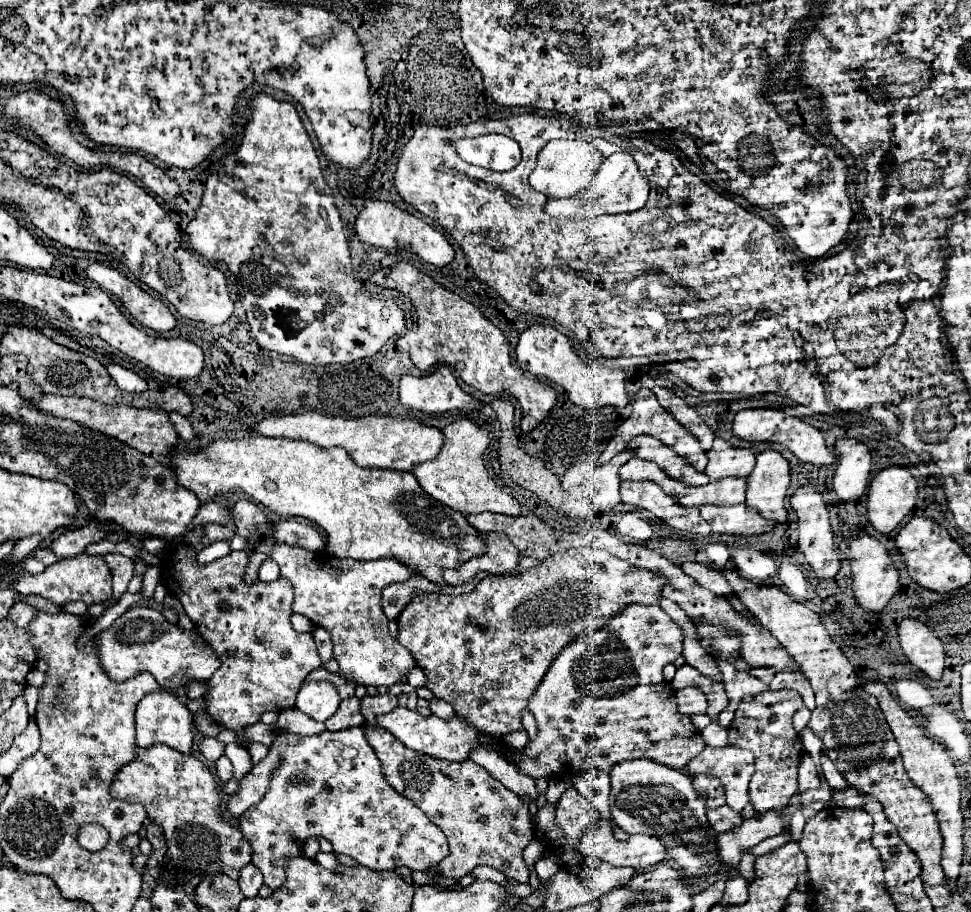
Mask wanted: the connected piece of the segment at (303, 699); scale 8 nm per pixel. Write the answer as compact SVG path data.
M308 682L302 684L298 698L296 698L296 708L300 708L304 714L312 716L318 722L328 720L340 706L340 696L330 682Z

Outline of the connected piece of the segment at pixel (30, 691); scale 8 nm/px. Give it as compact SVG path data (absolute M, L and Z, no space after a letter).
M27 685L24 690L23 696L27 702L29 715L31 717L34 717L39 696L38 688L31 685Z

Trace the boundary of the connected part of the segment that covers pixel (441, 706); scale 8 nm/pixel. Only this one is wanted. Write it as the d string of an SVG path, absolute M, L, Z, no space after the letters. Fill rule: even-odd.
M435 699L430 702L430 710L439 718L449 720L455 715L453 707L440 699Z

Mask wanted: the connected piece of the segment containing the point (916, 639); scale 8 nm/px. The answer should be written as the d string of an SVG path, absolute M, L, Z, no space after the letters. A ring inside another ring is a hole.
M904 618L900 622L900 646L906 658L922 670L926 676L938 680L946 668L946 652L940 638L916 618Z

